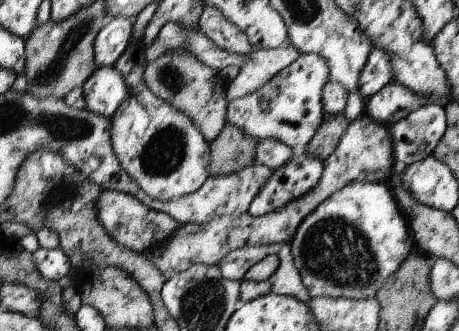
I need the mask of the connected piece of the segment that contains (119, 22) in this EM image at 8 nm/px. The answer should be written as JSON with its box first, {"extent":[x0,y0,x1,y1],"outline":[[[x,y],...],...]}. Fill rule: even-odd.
{"extent":[95,16,134,67],"outline":[[[124,16],[111,17],[95,38],[95,63],[99,67],[112,67],[127,50],[134,22]]]}

